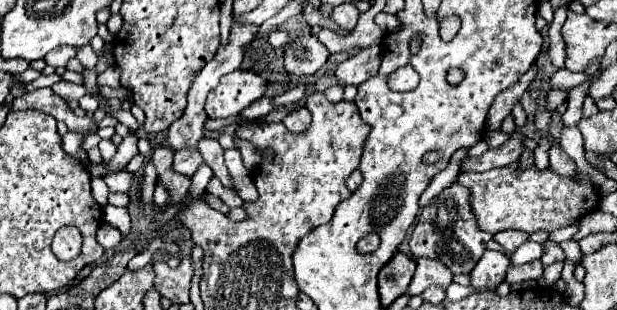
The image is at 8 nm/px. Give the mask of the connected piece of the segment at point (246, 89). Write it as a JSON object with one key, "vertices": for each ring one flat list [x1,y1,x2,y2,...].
{"vertices":[[235,69,219,81,215,89,211,89,207,97,207,115,213,119,227,119,239,115,245,107,265,95,267,81,249,71,249,69]]}

